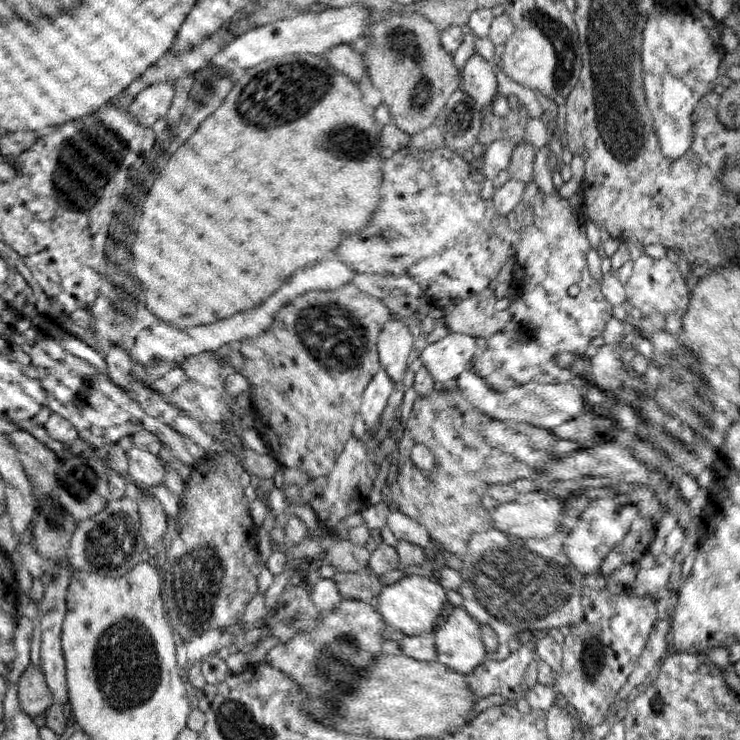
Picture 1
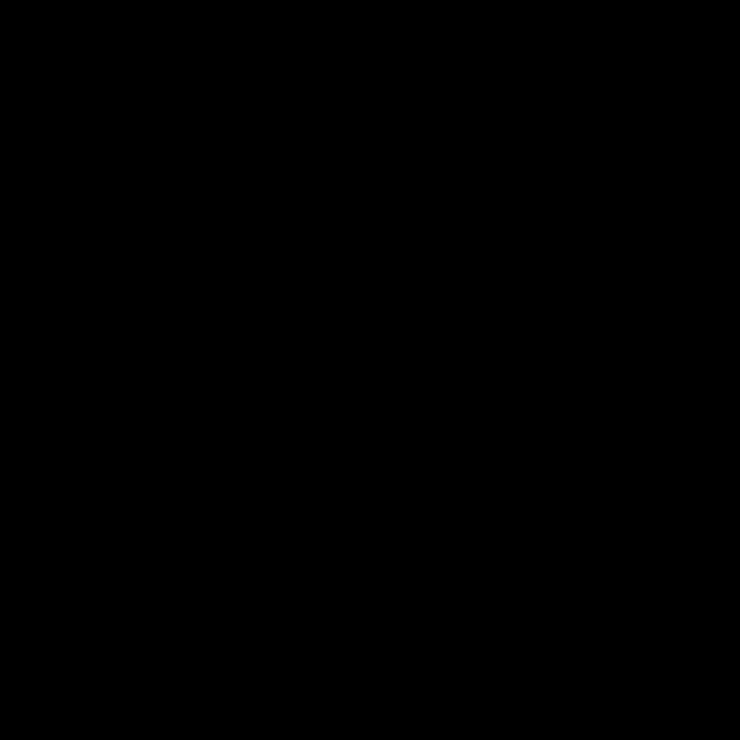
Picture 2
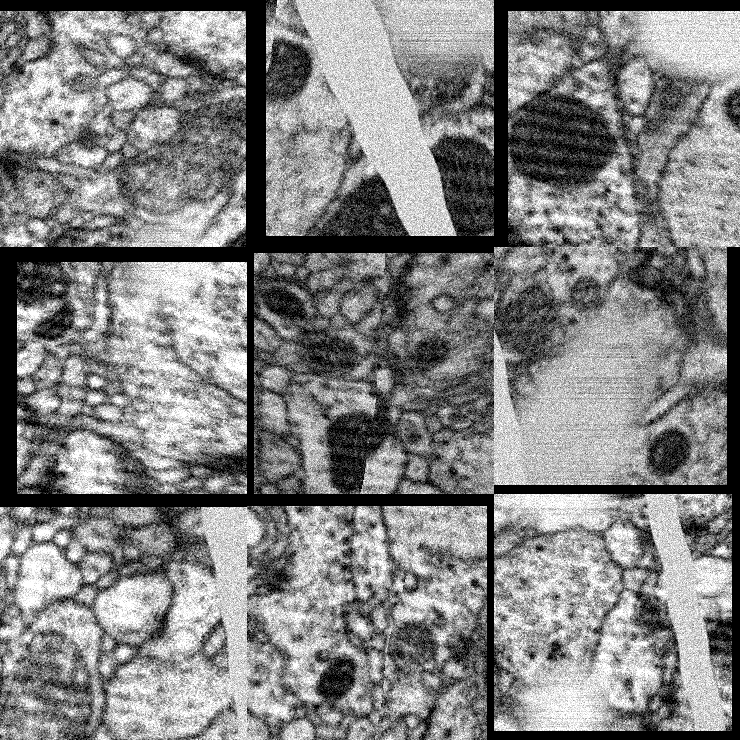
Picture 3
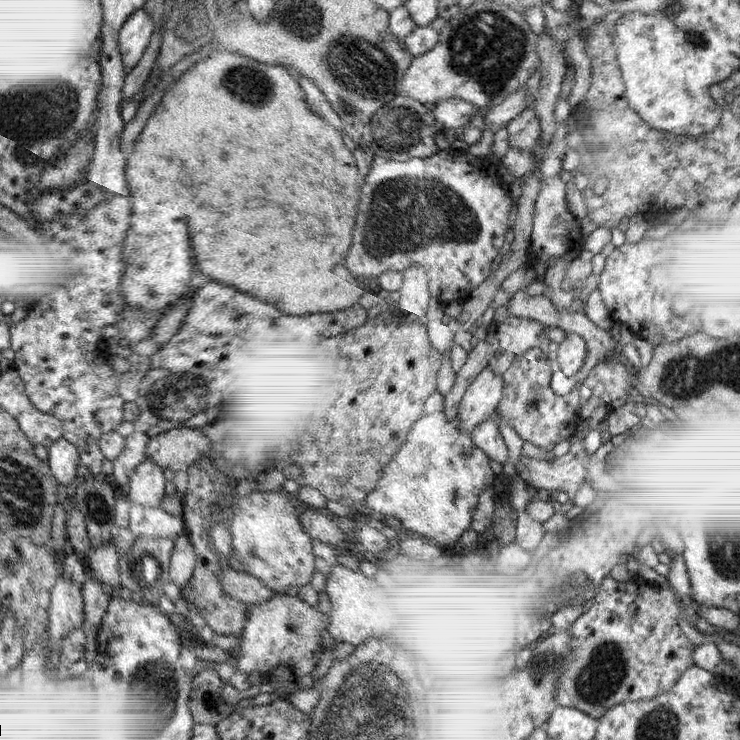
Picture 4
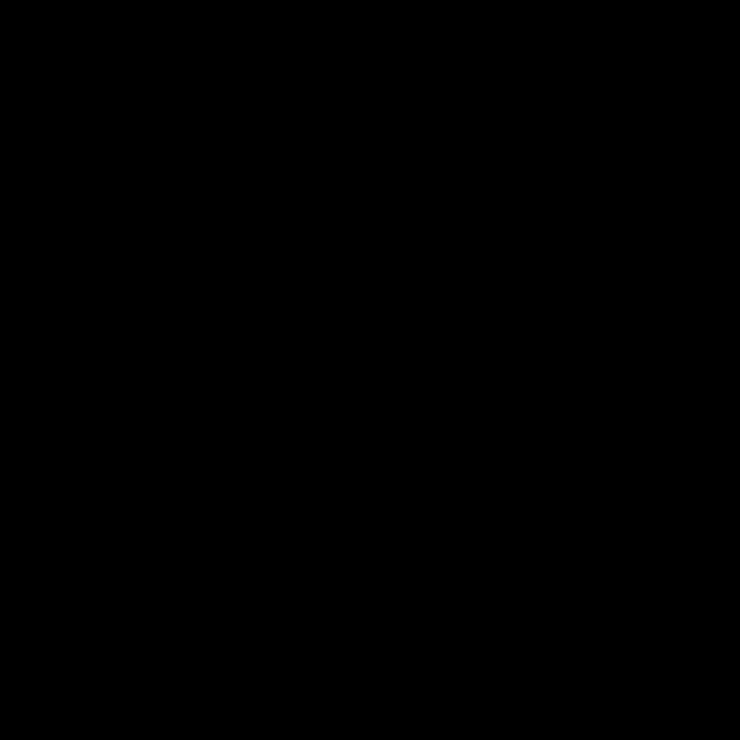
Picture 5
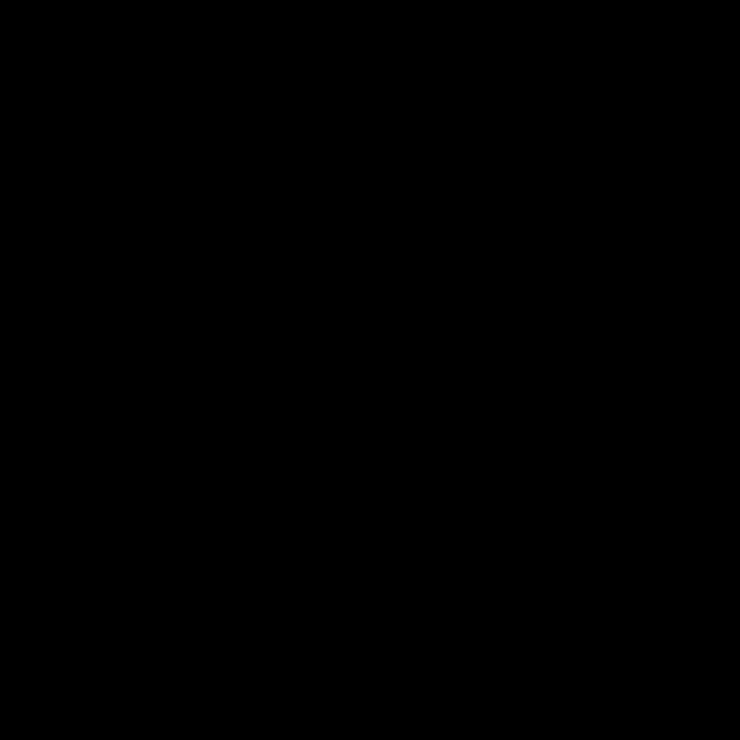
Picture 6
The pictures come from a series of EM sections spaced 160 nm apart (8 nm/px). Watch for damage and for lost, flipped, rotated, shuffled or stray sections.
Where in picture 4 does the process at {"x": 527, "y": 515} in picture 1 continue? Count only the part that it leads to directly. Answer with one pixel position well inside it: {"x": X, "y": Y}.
{"x": 512, "y": 560}

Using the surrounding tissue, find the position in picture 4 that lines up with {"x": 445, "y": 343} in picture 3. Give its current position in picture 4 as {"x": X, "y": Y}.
{"x": 229, "y": 591}

